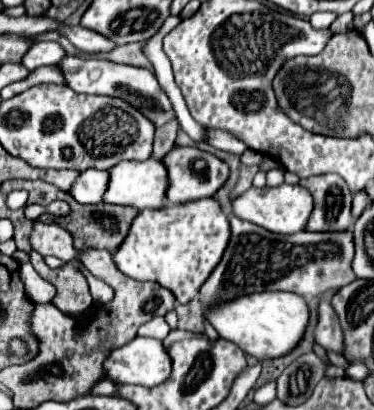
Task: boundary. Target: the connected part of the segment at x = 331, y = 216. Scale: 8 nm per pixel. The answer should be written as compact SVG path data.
M323 174L301 180L301 186L313 196L313 212L305 232L345 232L351 226L351 192L335 174Z

